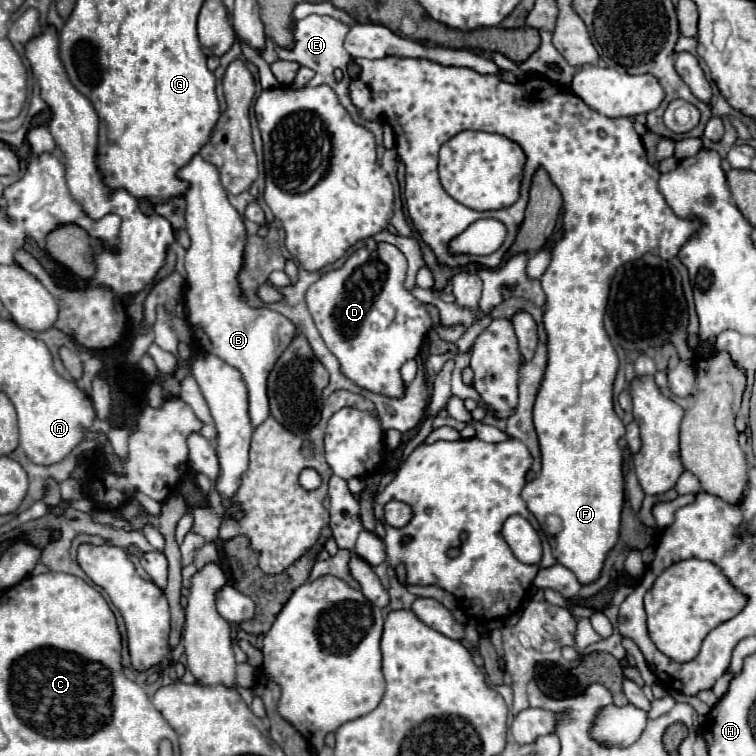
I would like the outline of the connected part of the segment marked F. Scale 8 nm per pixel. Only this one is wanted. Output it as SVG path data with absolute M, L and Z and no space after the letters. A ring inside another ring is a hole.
M356 58L354 62L362 70L358 80L350 84L350 96L366 120L384 118L392 126L396 134L398 158L406 164L406 208L414 228L434 250L438 262L448 266L464 266L468 262L476 262L486 268L496 268L514 242L518 224L522 224L534 168L544 166L564 196L564 238L553 246L550 264L540 279L548 302L544 312L544 328L548 332L548 366L534 404L534 428L540 442L542 470L532 482L524 486L522 500L538 522L544 524L548 514L556 514L562 520L562 530L550 536L554 558L558 564L572 570L580 584L592 584L598 580L608 552L618 542L620 512L624 502L622 452L618 448L618 438L624 436L624 424L612 406L612 384L618 370L618 356L604 330L604 310L608 304L610 282L622 264L638 260L646 252L654 252L664 260L672 260L686 244L686 240L700 230L702 222L698 218L680 218L666 204L658 190L660 170L648 164L646 150L630 118L608 118L592 112L564 86L536 76L524 80L522 86L508 84L498 80L498 76L478 76L478 72L470 72L470 68L446 68L442 64L430 64L430 60L414 58ZM462 130L502 134L524 150L524 176L520 184L520 198L514 202L514 206L494 212L478 212L462 206L444 192L438 180L438 150L444 142ZM480 218L498 218L506 226L508 234L504 244L488 256L448 254L450 240Z

